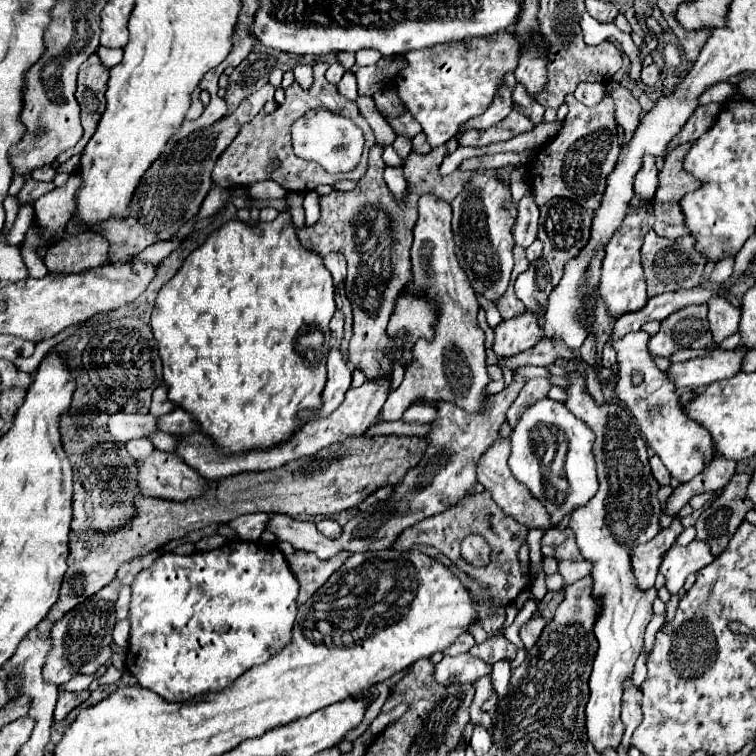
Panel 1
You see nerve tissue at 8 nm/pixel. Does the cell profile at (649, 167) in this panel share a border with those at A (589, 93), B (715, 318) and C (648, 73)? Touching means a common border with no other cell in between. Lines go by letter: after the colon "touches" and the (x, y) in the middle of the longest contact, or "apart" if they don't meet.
A: apart
B: apart
C: apart

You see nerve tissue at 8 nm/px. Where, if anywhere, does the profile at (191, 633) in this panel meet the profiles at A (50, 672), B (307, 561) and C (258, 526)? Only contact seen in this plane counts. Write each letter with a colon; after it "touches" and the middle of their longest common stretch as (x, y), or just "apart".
A: touches (139, 573)
B: touches (295, 578)
C: touches (247, 540)

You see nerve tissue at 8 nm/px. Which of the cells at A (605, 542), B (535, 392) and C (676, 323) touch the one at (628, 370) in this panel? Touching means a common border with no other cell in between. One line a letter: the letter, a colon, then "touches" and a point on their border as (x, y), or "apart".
A: touches (636, 421)
B: apart
C: touches (647, 347)

